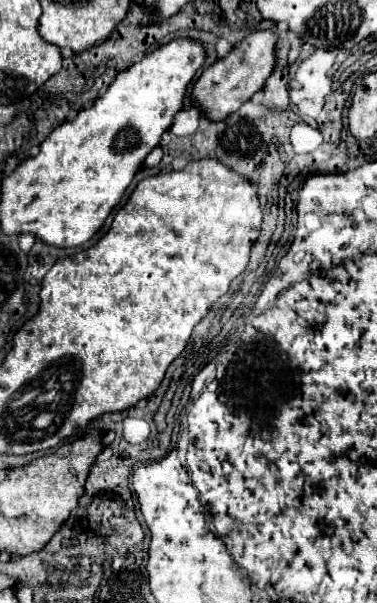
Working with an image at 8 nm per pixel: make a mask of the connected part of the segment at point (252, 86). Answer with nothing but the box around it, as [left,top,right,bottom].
[192,31,278,121]

